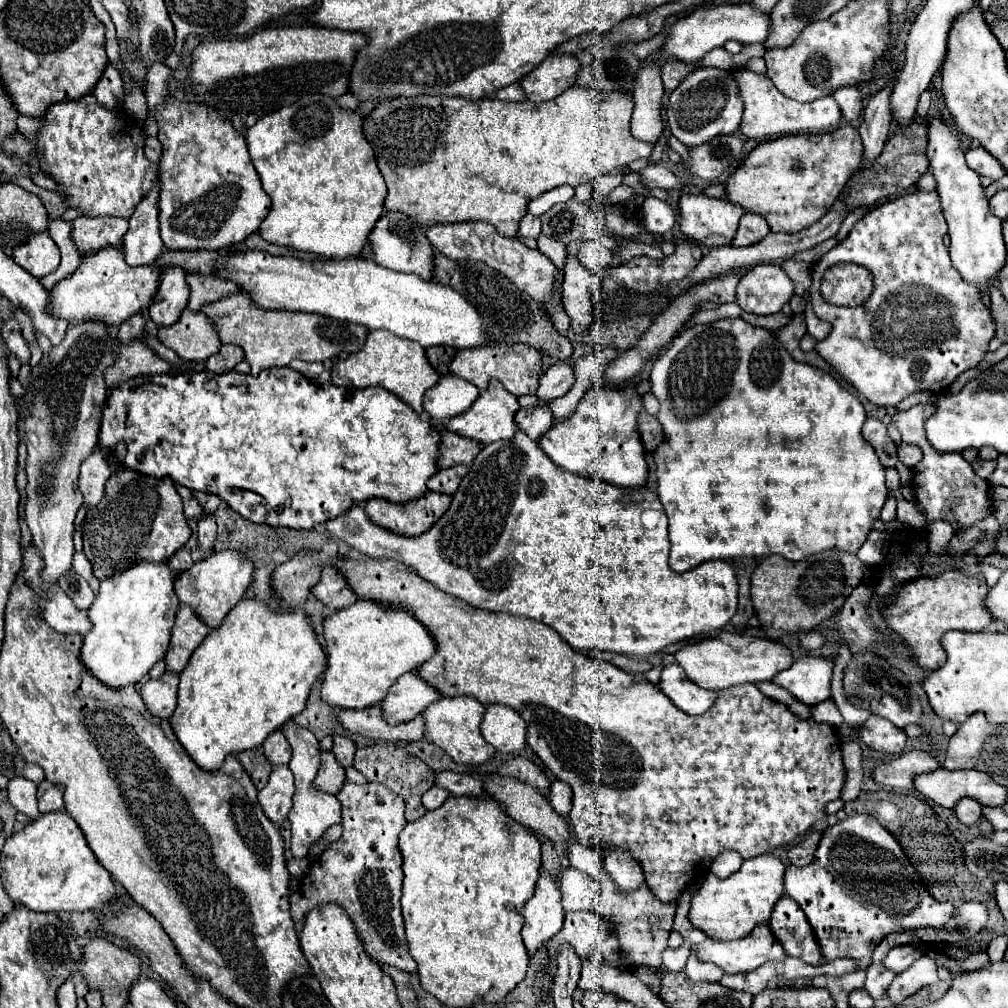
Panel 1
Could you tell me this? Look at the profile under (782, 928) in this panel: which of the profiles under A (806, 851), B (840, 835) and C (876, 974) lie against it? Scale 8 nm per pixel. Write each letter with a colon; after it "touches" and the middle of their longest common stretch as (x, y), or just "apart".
A: apart
B: touches (808, 923)
C: apart

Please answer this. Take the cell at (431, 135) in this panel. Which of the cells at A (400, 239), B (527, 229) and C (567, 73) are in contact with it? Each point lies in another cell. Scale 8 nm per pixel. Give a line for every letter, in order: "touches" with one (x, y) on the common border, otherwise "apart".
A: touches (407, 216)
B: touches (518, 224)
C: touches (549, 100)

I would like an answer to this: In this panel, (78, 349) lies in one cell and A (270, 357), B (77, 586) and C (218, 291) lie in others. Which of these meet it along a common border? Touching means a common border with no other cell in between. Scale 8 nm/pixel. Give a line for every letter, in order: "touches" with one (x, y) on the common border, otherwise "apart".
A: apart
B: touches (62, 574)
C: apart

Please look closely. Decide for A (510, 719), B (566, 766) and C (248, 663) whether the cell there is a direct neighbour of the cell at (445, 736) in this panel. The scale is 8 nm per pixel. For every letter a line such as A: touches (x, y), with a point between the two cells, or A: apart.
A: touches (483, 735)
B: touches (466, 695)
C: apart

